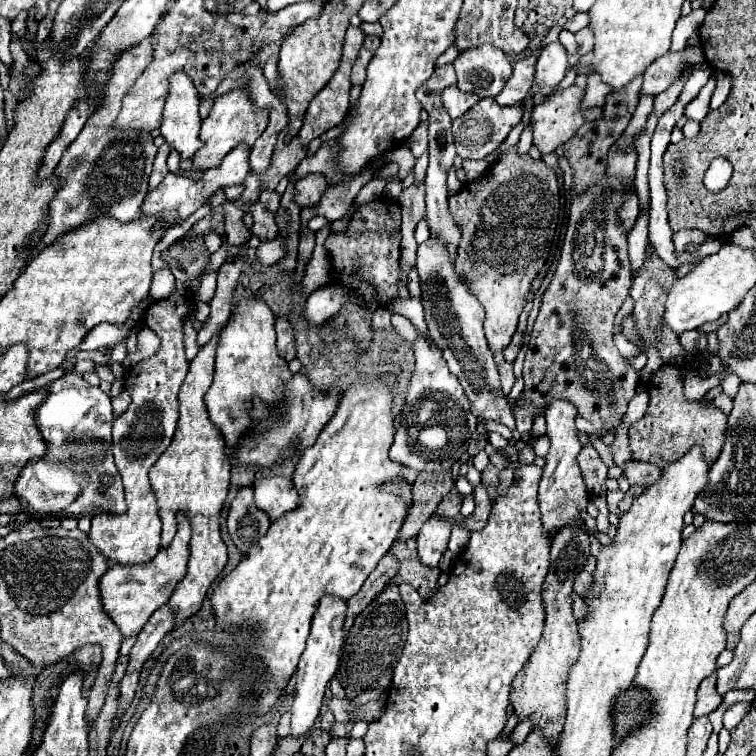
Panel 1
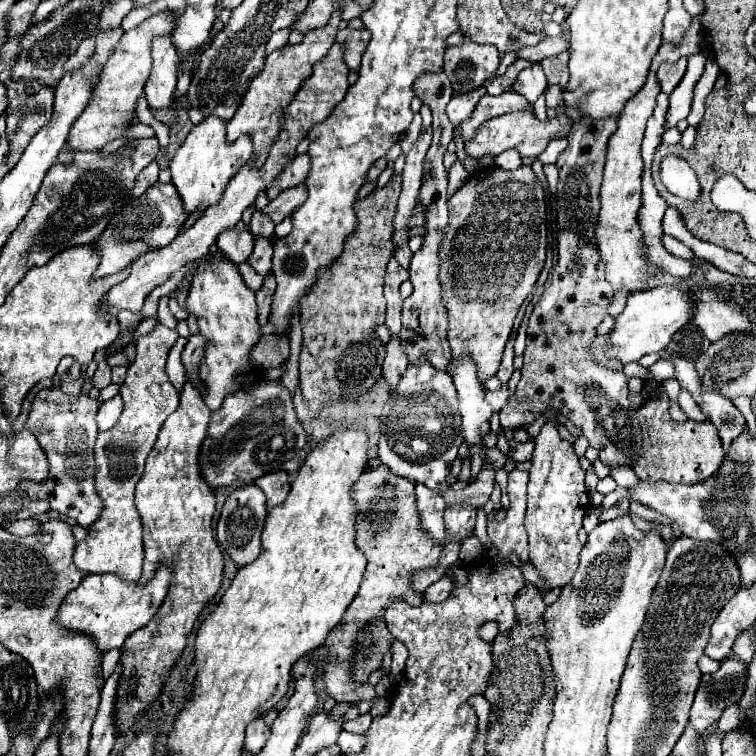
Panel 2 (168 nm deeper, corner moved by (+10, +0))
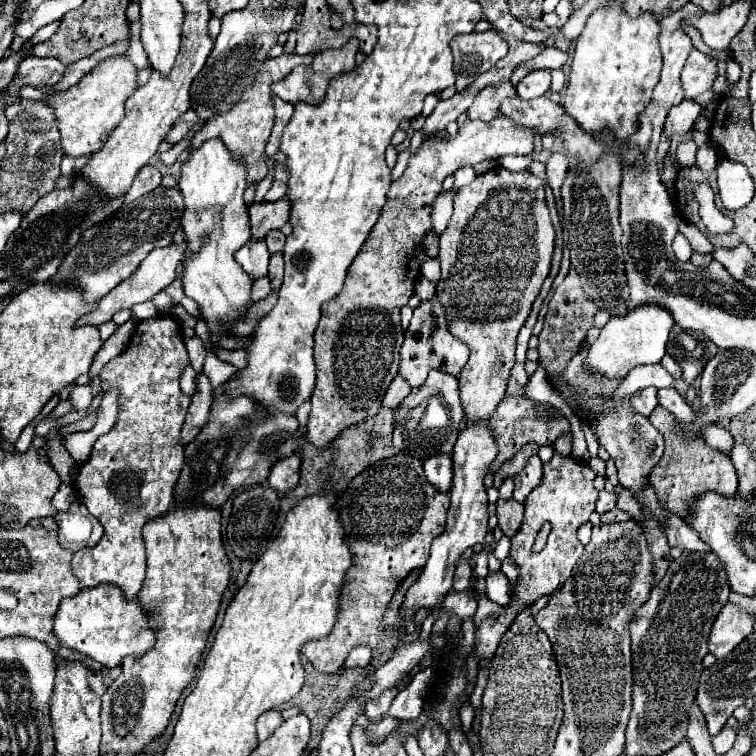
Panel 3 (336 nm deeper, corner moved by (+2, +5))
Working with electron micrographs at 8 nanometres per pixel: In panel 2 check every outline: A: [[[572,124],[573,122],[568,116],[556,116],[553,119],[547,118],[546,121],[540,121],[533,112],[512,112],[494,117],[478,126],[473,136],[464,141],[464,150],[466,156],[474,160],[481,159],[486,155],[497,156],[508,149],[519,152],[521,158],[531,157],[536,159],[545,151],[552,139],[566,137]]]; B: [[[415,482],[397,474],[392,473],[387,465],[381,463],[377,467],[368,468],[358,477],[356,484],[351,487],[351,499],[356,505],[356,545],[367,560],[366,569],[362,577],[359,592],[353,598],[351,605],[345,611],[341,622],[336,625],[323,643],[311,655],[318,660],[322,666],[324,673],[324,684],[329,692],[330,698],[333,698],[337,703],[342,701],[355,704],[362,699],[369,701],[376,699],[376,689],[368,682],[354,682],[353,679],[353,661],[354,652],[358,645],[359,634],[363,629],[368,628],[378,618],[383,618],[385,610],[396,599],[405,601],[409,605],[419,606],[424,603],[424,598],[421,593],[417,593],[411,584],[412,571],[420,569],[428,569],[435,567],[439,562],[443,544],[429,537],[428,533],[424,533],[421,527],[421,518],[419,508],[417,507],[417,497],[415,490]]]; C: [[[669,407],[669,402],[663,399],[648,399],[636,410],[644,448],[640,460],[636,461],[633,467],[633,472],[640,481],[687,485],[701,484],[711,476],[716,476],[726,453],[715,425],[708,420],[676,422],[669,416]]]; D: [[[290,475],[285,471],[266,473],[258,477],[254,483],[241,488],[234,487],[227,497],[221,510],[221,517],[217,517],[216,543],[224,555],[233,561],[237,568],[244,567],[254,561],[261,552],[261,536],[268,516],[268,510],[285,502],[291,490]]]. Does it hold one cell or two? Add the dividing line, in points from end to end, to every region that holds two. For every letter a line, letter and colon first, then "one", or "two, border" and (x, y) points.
A: one
B: one
C: one
D: two, border (253, 483), (264, 494), (265, 505), (268, 509)

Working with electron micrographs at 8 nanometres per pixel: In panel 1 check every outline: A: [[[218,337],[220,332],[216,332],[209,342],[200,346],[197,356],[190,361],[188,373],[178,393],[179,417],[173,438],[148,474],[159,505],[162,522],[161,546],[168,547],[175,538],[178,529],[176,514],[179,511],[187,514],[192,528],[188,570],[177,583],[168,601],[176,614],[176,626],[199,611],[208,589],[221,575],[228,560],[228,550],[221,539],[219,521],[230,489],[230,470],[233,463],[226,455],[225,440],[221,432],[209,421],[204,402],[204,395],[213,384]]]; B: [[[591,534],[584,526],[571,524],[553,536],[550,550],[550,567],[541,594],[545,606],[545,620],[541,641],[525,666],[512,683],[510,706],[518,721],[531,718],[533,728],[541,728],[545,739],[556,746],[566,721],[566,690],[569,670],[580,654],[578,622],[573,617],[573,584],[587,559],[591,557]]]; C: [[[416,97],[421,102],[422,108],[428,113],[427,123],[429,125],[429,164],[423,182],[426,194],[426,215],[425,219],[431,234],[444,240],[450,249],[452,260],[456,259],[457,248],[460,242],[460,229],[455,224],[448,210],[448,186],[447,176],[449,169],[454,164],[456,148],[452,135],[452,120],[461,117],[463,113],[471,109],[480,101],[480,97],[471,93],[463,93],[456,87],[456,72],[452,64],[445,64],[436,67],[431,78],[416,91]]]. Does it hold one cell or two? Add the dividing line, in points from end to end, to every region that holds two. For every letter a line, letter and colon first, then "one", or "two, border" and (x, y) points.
A: one
B: one
C: two, border (455, 85), (450, 84), (446, 86), (440, 93), (441, 104), (452, 119)

